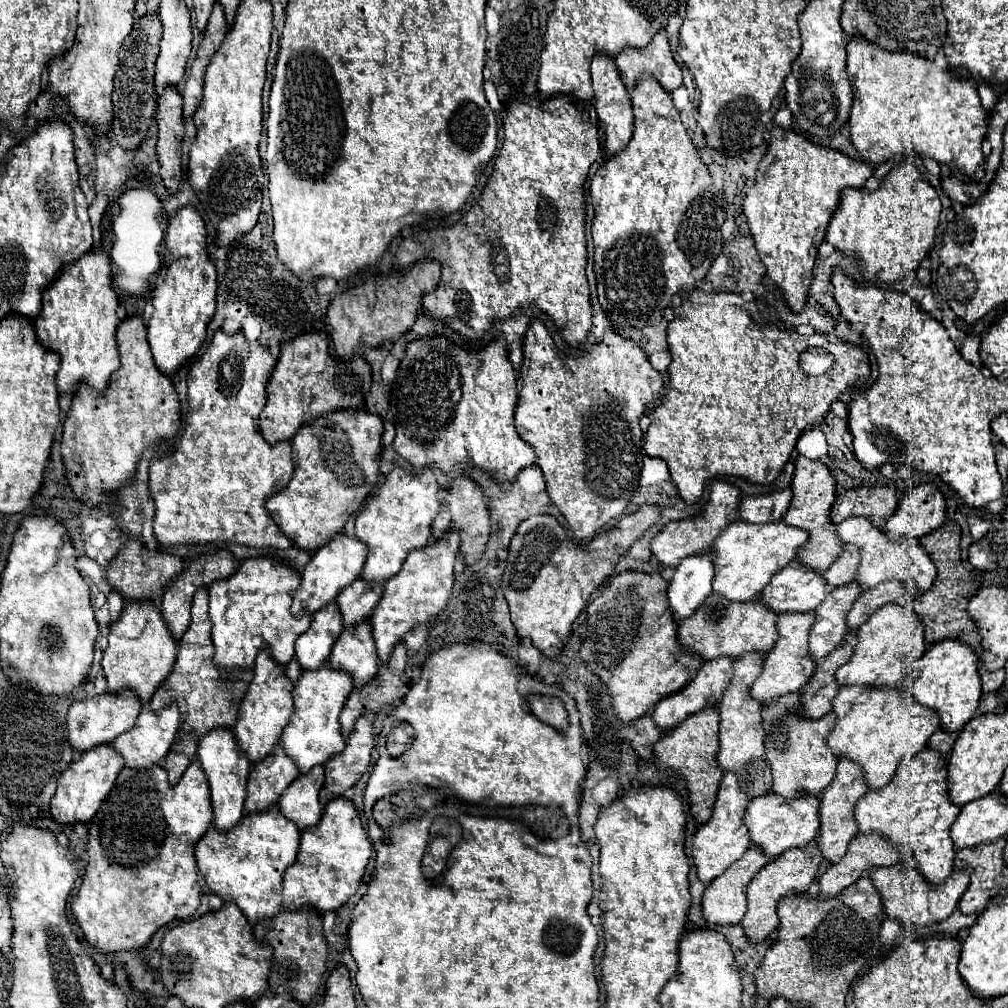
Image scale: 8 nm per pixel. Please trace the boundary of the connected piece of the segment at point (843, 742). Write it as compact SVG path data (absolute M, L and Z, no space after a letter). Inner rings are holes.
M839 687L833 711L837 723L827 743L837 757L861 763L869 789L885 787L893 779L901 759L909 759L925 749L929 737L941 725L935 711L917 703L909 691L897 687Z

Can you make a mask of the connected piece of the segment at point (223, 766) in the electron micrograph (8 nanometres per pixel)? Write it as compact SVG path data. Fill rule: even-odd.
M211 731L199 741L197 757L201 761L201 767L209 779L211 789L211 803L213 803L213 825L219 831L229 831L235 827L235 823L243 817L243 801L245 801L245 787L247 787L247 775L249 775L249 759L241 755L241 747L237 747L237 741L233 739L233 731Z

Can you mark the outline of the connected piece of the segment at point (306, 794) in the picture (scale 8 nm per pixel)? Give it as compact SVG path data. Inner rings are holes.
M313 767L309 775L299 775L285 795L279 799L279 807L287 819L297 823L299 829L315 827L321 819L323 807L319 803L319 789L323 785L323 767Z

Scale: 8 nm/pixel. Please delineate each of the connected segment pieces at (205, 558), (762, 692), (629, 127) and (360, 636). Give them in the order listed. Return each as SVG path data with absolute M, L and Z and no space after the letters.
M217 549L215 553L205 553L205 555L199 555L197 559L193 559L191 563L187 563L187 567L181 571L181 575L177 575L177 579L173 583L169 583L169 587L165 587L165 593L163 593L163 601L161 601L161 611L163 611L163 617L173 633L173 637L179 641L183 637L183 633L187 631L189 627L189 609L191 609L191 601L193 601L193 593L199 589L199 587L209 587L213 581L217 579L227 579L235 573L235 559L233 555L227 551L227 549Z
M809 611L809 615L779 615L779 621L777 621L779 639L773 645L773 649L769 651L769 655L765 657L763 671L751 687L753 699L767 703L779 695L799 691L807 683L807 679L811 679L811 675L815 671L815 661L811 659L809 649L807 649L807 635L809 635L809 629L813 623L815 623L815 611Z
M595 55L591 61L591 77L593 77L593 91L595 91L595 107L599 121L605 125L605 147L611 155L619 153L633 135L633 121L631 121L631 99L627 89L619 77L617 65L609 55Z
M361 623L357 631L343 629L337 643L333 645L329 661L335 669L349 671L357 687L367 685L377 675L379 667L371 623Z

